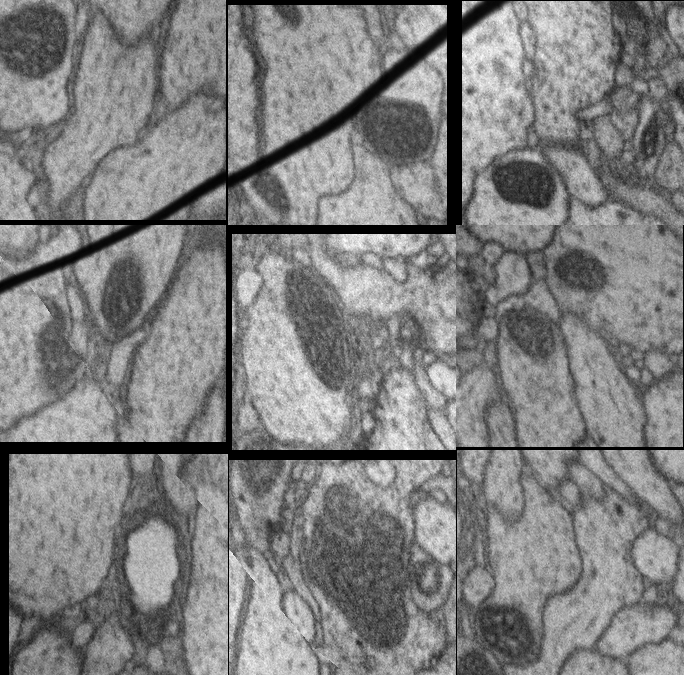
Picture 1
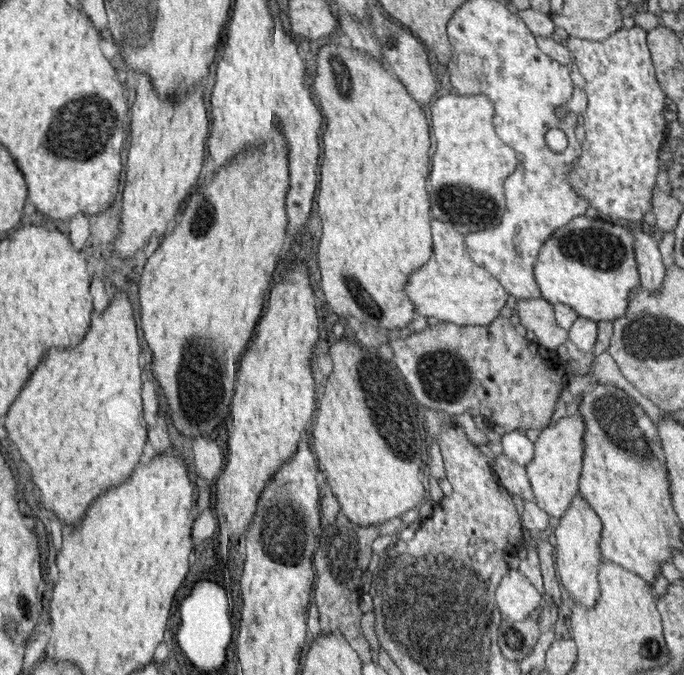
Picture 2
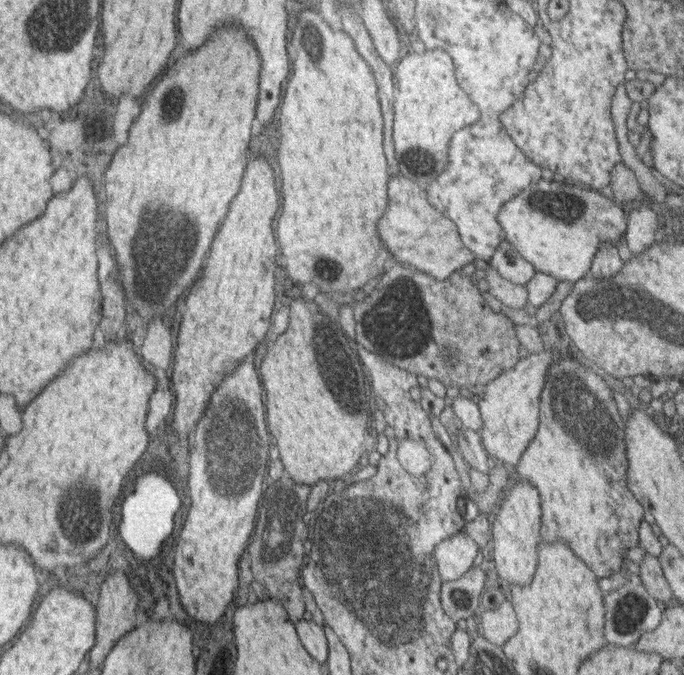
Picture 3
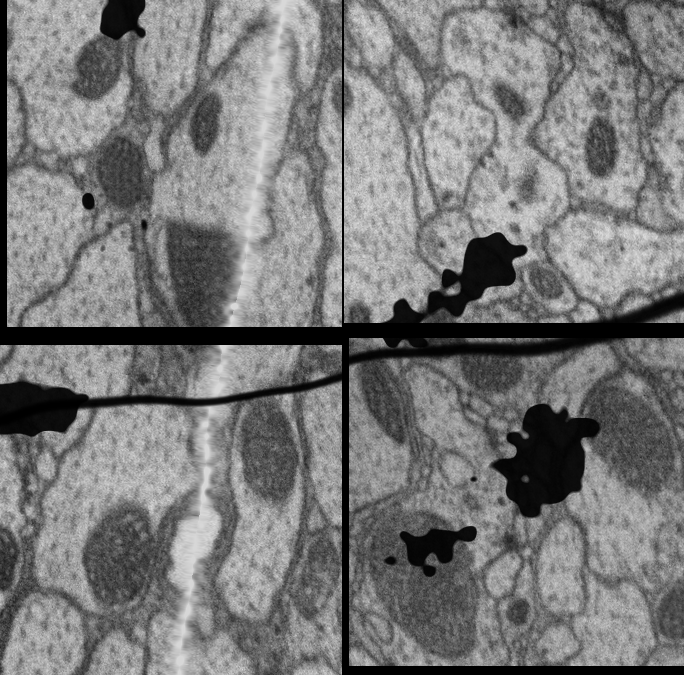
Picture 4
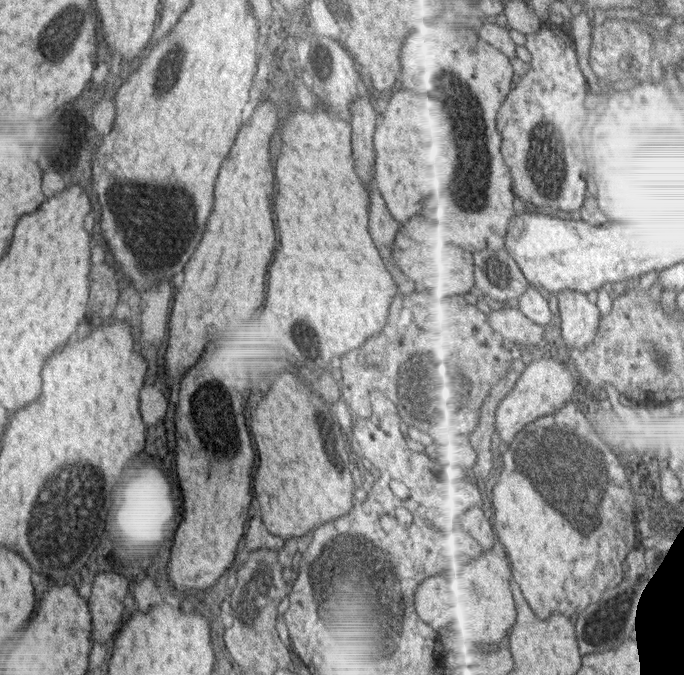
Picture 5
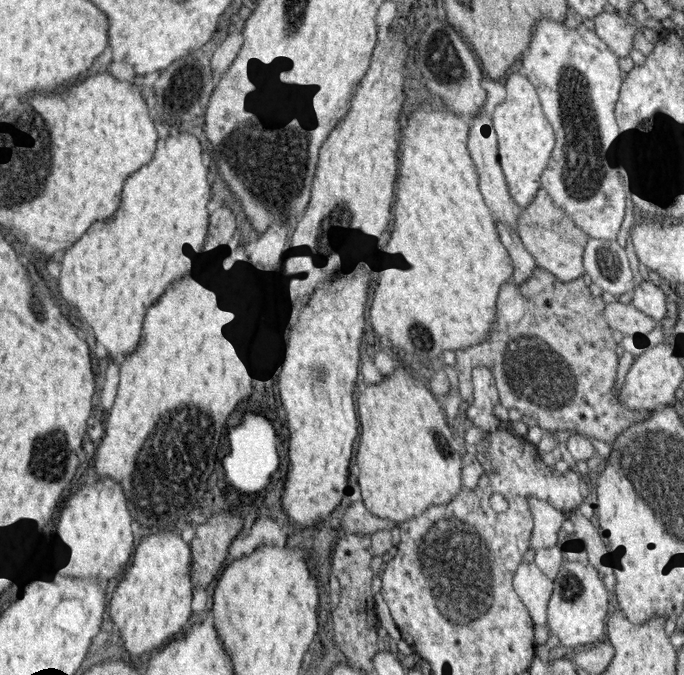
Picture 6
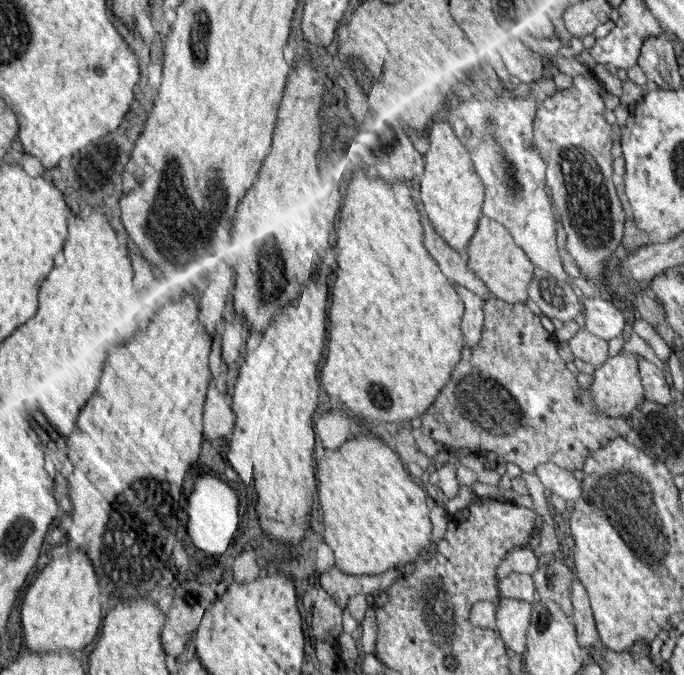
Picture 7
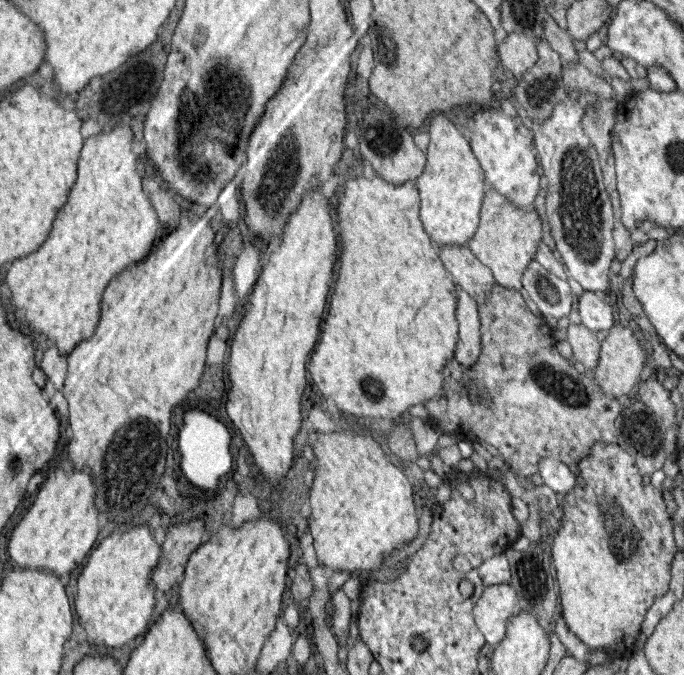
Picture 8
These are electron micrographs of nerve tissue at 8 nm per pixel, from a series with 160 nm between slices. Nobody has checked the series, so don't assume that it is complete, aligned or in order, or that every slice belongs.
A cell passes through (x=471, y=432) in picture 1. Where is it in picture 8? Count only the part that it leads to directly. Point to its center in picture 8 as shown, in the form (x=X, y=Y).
(x=622, y=359)

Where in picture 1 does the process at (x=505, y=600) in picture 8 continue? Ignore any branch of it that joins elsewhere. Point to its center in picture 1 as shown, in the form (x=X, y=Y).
(x=438, y=529)

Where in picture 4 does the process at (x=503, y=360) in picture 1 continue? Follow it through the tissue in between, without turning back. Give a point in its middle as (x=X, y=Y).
(x=623, y=479)

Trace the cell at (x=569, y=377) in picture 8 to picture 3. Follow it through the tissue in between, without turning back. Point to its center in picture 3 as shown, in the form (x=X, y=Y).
(x=443, y=329)

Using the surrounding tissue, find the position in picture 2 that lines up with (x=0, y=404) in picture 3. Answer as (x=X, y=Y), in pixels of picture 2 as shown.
(x=51, y=495)

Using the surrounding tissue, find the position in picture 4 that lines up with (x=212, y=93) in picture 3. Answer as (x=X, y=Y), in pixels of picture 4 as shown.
(x=244, y=149)

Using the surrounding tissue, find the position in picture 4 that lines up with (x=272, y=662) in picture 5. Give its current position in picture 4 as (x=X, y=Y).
(x=331, y=659)

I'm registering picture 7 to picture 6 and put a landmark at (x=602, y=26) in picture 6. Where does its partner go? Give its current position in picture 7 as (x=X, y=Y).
(x=518, y=54)

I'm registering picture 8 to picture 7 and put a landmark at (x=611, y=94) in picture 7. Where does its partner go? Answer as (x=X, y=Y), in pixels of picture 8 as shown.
(x=614, y=87)

